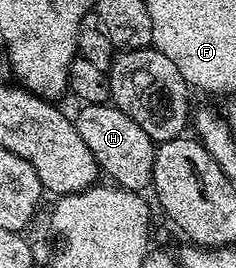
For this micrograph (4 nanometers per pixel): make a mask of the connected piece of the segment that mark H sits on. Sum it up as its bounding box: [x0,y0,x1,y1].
[73,103,156,191]

